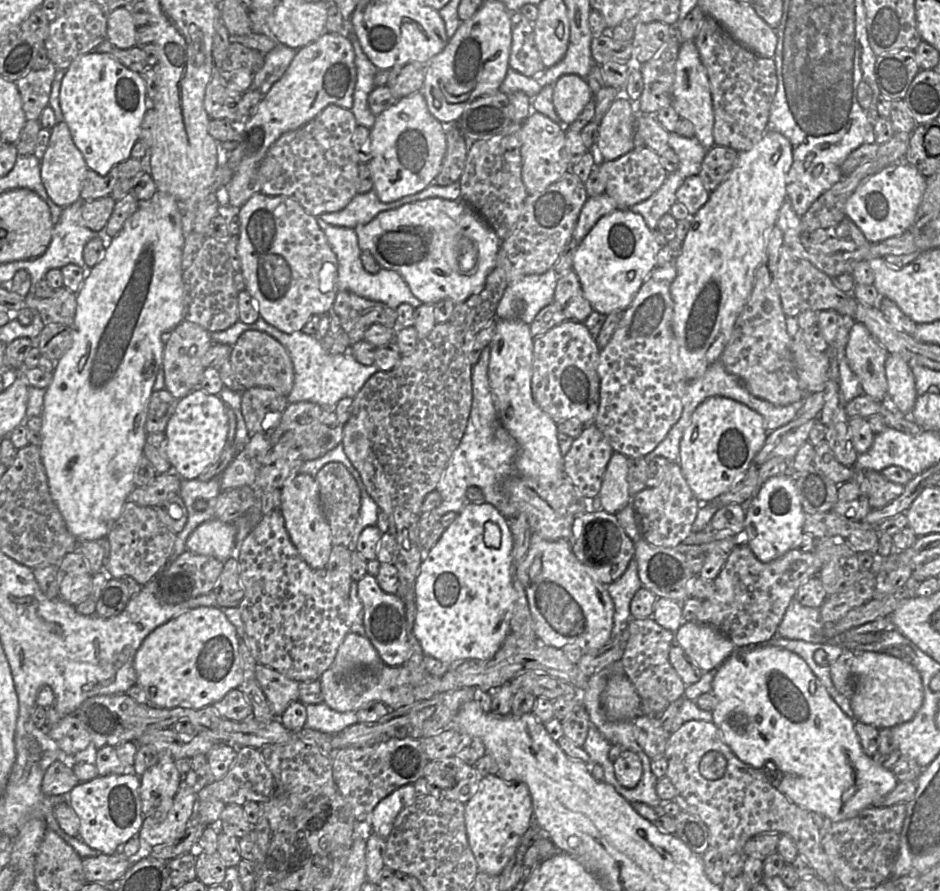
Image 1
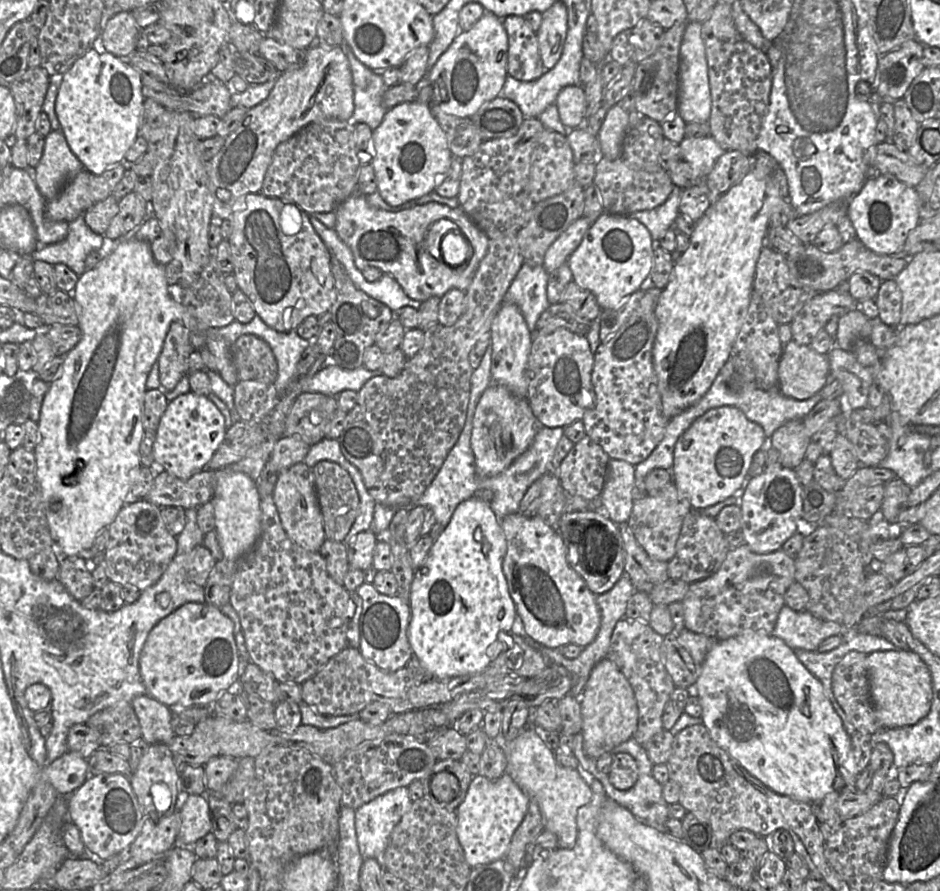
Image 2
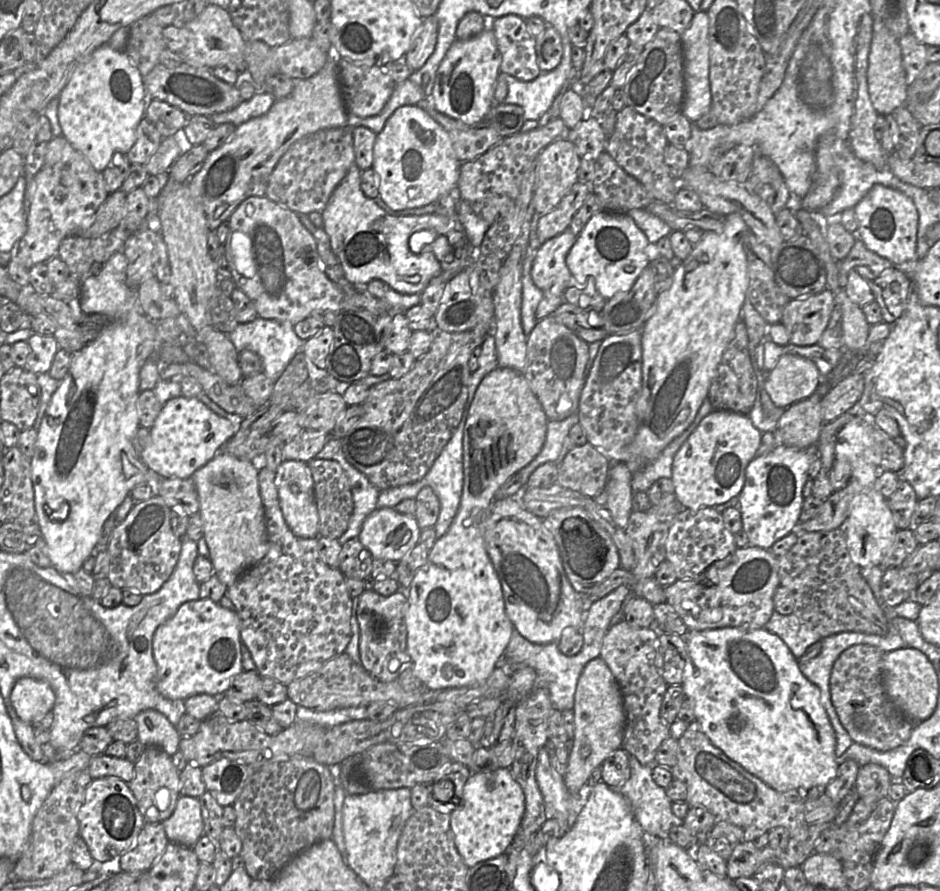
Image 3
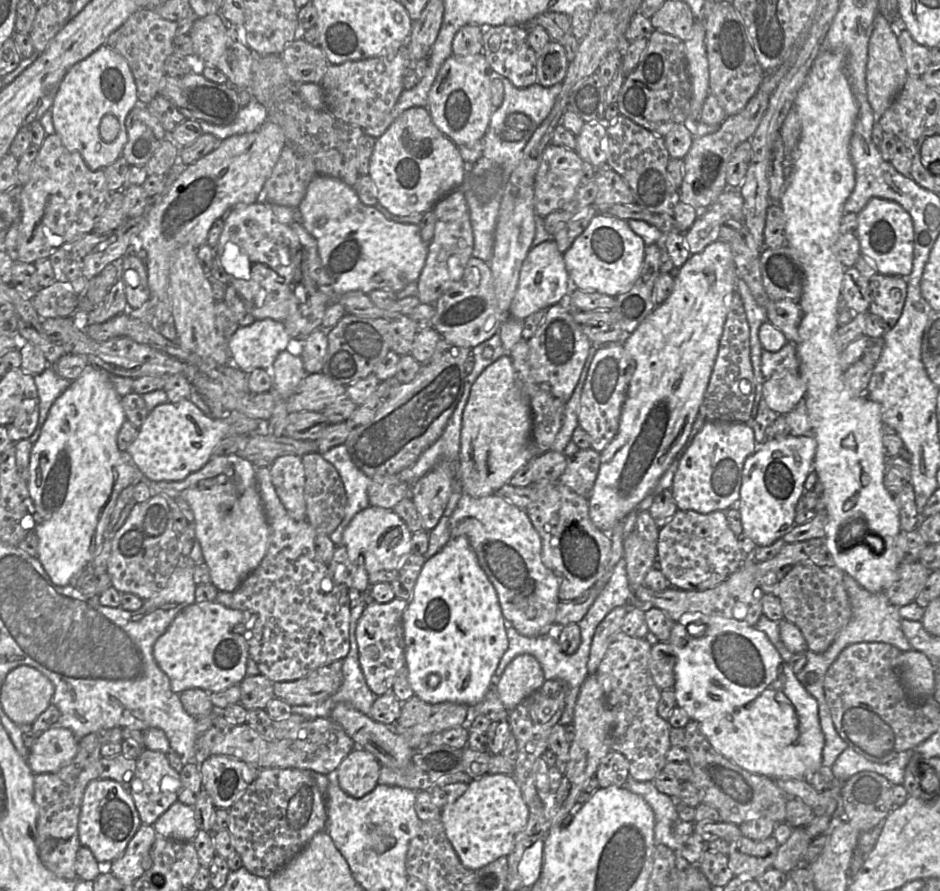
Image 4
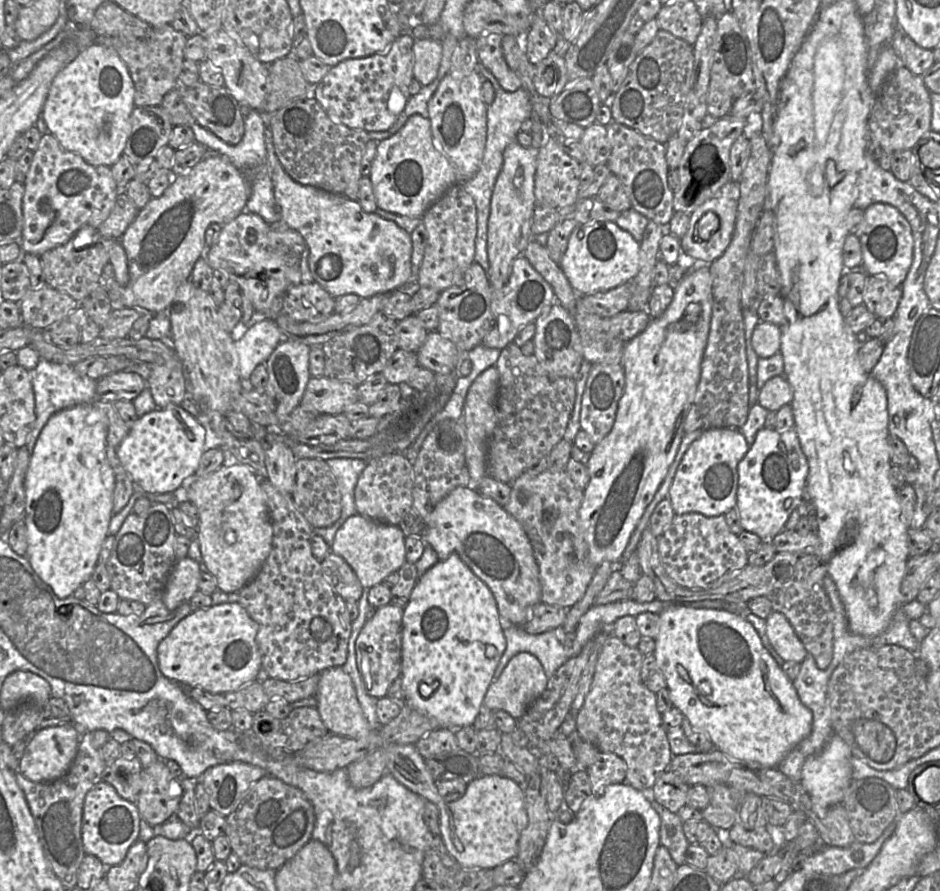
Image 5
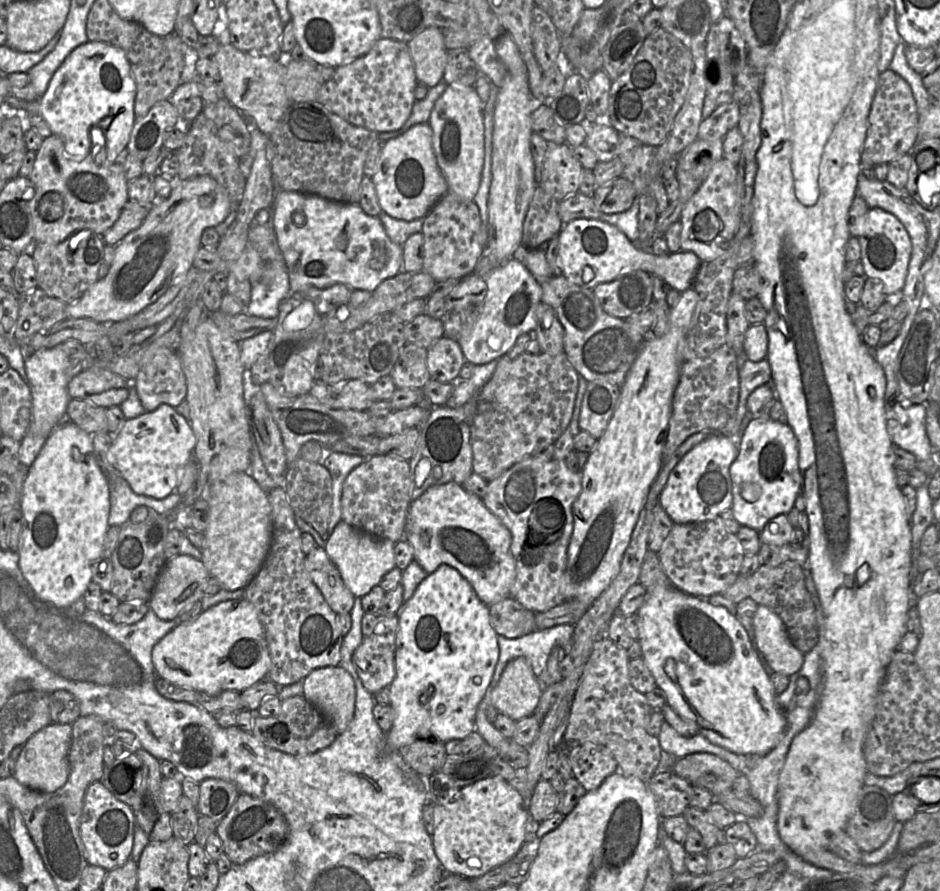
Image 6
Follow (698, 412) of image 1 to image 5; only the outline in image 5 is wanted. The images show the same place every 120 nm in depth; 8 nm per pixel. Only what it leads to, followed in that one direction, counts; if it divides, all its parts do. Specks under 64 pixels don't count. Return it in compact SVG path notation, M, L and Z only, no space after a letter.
M712 428L703 430L684 454L667 498L676 515L700 513L706 517L725 515L736 508L738 489L738 464L748 452L745 436L736 428Z

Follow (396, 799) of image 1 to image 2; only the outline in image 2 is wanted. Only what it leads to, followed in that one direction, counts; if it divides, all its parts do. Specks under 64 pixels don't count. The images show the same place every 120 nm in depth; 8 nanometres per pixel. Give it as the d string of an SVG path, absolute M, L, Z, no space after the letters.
M406 786L398 787L355 810L355 829L363 859L373 858L385 869L384 854L391 833L413 801Z

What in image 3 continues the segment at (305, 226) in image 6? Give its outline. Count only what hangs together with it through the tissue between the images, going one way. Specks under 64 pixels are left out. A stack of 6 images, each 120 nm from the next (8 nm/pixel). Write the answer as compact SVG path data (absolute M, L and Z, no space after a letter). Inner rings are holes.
M352 165L346 176L333 191L326 207L321 212L323 229L330 238L330 245L338 257L347 280L356 288L366 286L371 280L379 279L390 288L402 294L421 294L428 283L442 272L441 263L428 247L438 237L445 236L452 230L463 230L457 215L443 216L436 213L425 215L392 216L379 207L374 199L365 196L361 189L360 179L362 170ZM428 231L430 237L425 237L424 246L419 253L412 253L409 248L409 238L416 232Z

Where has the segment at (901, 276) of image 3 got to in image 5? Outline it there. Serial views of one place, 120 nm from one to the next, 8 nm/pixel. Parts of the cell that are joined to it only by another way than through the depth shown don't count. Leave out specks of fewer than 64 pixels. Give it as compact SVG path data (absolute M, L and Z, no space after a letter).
M867 276L864 304L881 321L893 318L902 297L901 286L892 285L885 276Z

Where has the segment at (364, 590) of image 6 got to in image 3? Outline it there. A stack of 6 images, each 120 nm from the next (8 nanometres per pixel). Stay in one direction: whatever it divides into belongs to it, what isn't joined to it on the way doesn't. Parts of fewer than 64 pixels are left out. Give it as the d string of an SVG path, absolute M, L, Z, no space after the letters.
M394 508L376 509L364 521L358 536L374 559L401 561L419 543L421 528L415 515L402 515Z

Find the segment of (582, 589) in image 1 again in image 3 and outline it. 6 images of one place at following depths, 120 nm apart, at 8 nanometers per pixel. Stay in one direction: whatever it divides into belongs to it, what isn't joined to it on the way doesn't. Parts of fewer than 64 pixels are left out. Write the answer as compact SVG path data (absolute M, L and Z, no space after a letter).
M519 499L496 500L490 504L483 536L501 583L506 614L525 639L535 644L557 643L566 628L582 629L594 602L573 589L543 519L526 510Z

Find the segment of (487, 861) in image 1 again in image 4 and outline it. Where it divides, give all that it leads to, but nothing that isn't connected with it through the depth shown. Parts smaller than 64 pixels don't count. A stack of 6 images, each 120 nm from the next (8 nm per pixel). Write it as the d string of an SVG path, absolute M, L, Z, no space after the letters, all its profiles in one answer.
M485 774L472 779L465 793L454 803L441 809L441 821L445 833L455 850L462 865L472 871L476 871L500 857L507 857L513 849L515 837L527 825L529 807L525 803L518 784L513 775Z

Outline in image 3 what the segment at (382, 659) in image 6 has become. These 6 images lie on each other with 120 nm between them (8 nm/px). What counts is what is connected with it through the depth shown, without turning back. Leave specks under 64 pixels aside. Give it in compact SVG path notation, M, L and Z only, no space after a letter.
M365 590L359 597L357 619L360 627L359 652L363 668L381 682L392 682L398 678L403 669L411 662L407 651L407 627L405 616L408 610L408 590L397 591L385 597L374 590Z

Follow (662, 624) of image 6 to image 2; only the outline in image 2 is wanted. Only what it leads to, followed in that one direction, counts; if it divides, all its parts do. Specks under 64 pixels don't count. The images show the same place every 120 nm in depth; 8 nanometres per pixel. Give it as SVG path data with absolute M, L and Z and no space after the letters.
M743 633L725 640L715 641L701 665L701 671L693 685L692 692L700 700L702 705L700 717L711 738L720 748L736 759L749 774L760 780L772 791L806 803L822 801L826 795L832 792L857 791L855 789L857 774L855 774L851 751L851 736L846 732L841 718L833 708L829 698L825 695L821 681L800 662L794 650L782 639L772 634Z

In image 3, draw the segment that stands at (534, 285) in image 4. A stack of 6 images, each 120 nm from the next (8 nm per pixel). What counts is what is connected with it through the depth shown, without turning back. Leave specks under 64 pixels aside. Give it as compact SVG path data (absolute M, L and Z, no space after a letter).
M568 229L541 244L531 270L531 277L538 288L563 294L567 286L572 283L566 257L576 239L577 236Z

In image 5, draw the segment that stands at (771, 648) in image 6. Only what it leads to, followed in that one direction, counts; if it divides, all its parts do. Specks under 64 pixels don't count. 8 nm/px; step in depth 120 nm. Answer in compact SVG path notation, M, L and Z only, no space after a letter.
M772 611L766 620L766 634L777 654L785 661L801 663L807 651L787 618Z

